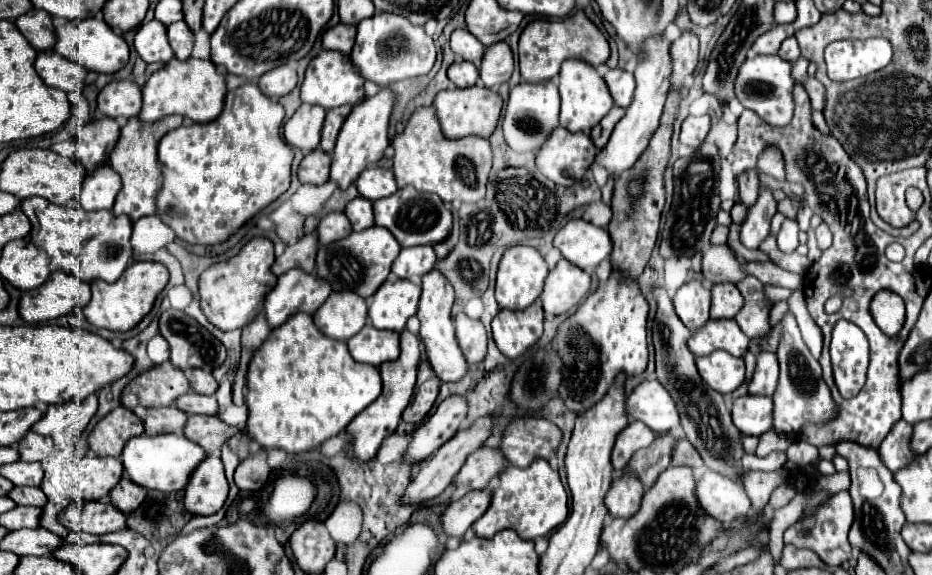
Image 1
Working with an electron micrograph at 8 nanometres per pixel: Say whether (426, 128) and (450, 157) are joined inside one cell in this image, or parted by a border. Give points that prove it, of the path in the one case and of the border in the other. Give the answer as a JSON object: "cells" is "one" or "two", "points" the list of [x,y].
{"cells":"one","points":[[434,145]]}

